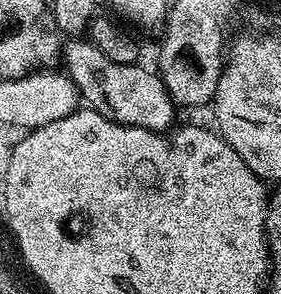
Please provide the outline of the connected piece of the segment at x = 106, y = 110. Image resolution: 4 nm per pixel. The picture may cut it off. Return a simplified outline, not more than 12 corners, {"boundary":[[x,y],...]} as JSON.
{"boundary":[[89,40],[62,47],[80,99],[117,124],[176,125],[154,69],[117,64]]}

